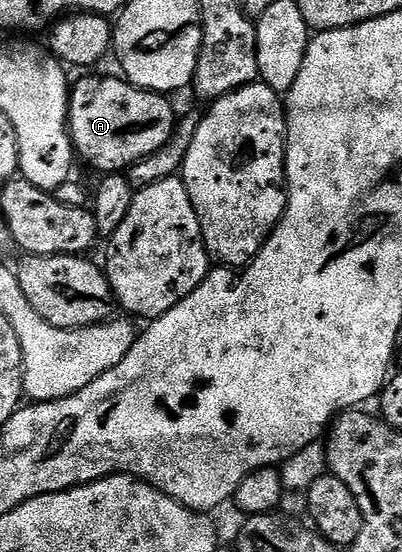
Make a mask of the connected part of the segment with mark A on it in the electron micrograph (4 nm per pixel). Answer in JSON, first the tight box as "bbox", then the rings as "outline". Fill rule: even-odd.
{"bbox":[67,74,177,174],"outline":[[[91,74],[84,80],[75,80],[70,89],[70,104],[68,106],[67,127],[70,129],[71,141],[78,159],[92,164],[99,174],[119,174],[131,167],[141,158],[161,150],[170,142],[177,127],[175,108],[166,95],[158,92],[147,92],[144,88],[134,88],[126,79],[103,80],[95,88],[95,80]]]}

